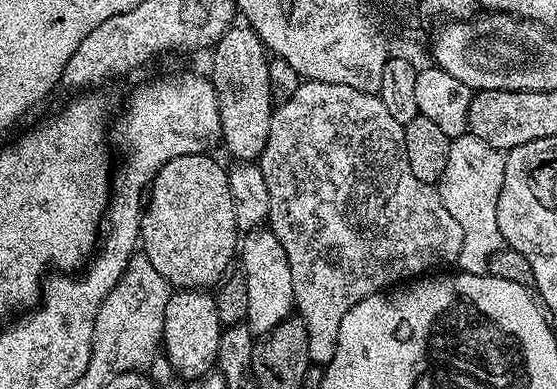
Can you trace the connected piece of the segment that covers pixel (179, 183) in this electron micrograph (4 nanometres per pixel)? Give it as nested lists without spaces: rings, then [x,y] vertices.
[[[192,154],[164,162],[153,178],[147,209],[141,215],[140,249],[173,288],[216,287],[239,254],[237,205],[229,187],[229,170],[209,157],[213,156]]]

